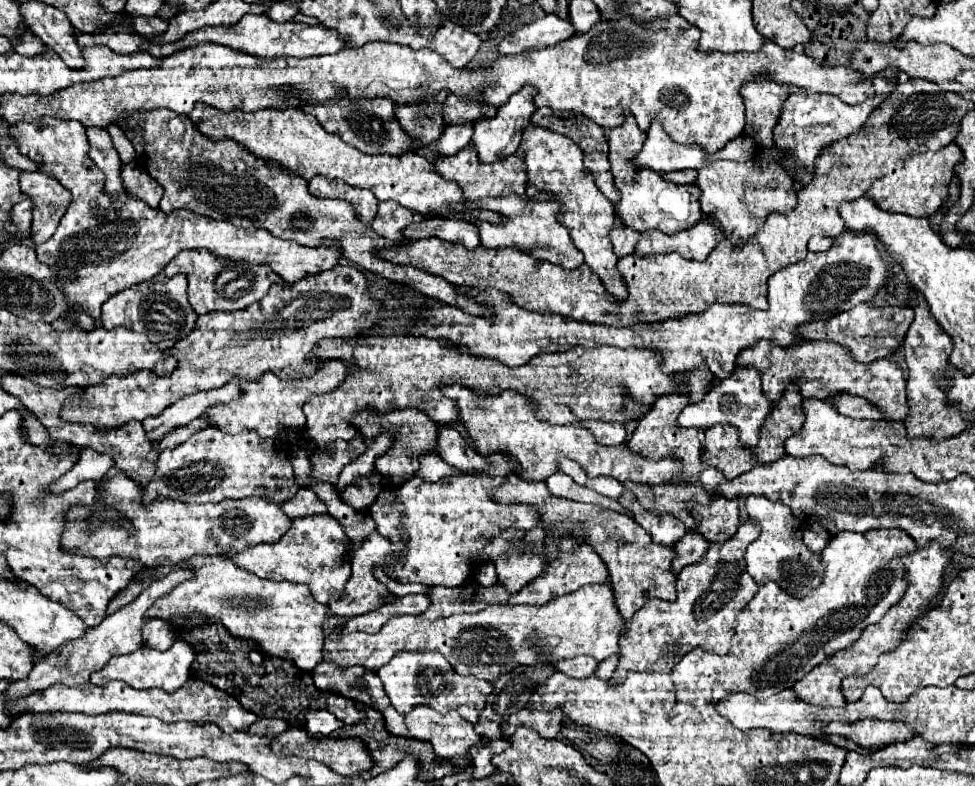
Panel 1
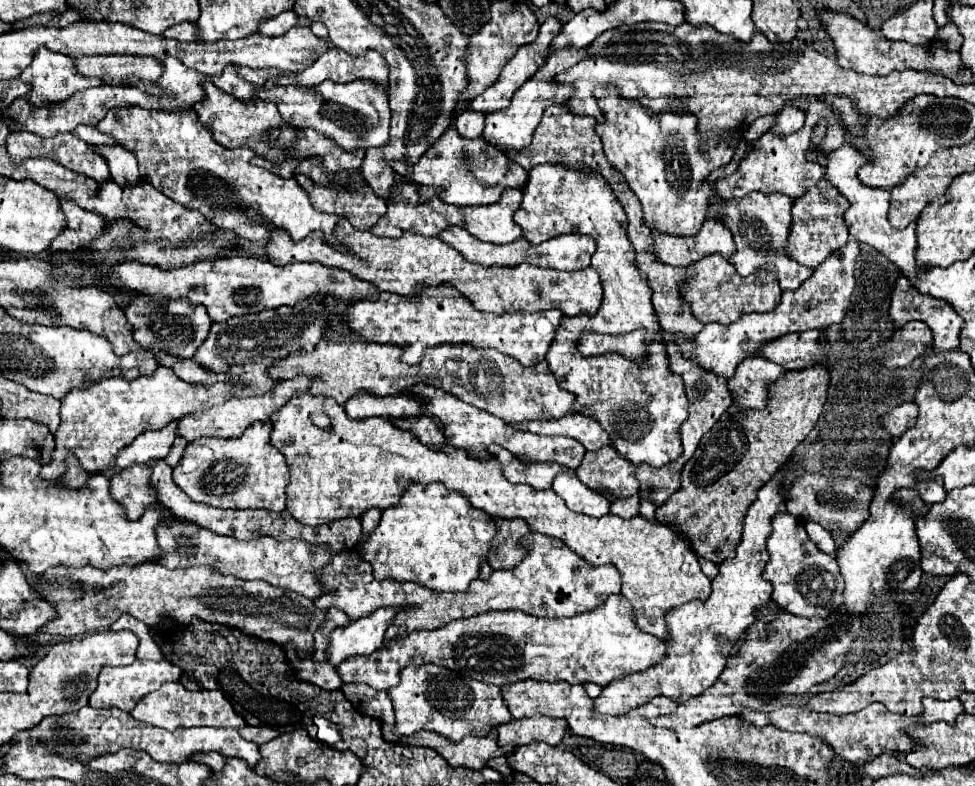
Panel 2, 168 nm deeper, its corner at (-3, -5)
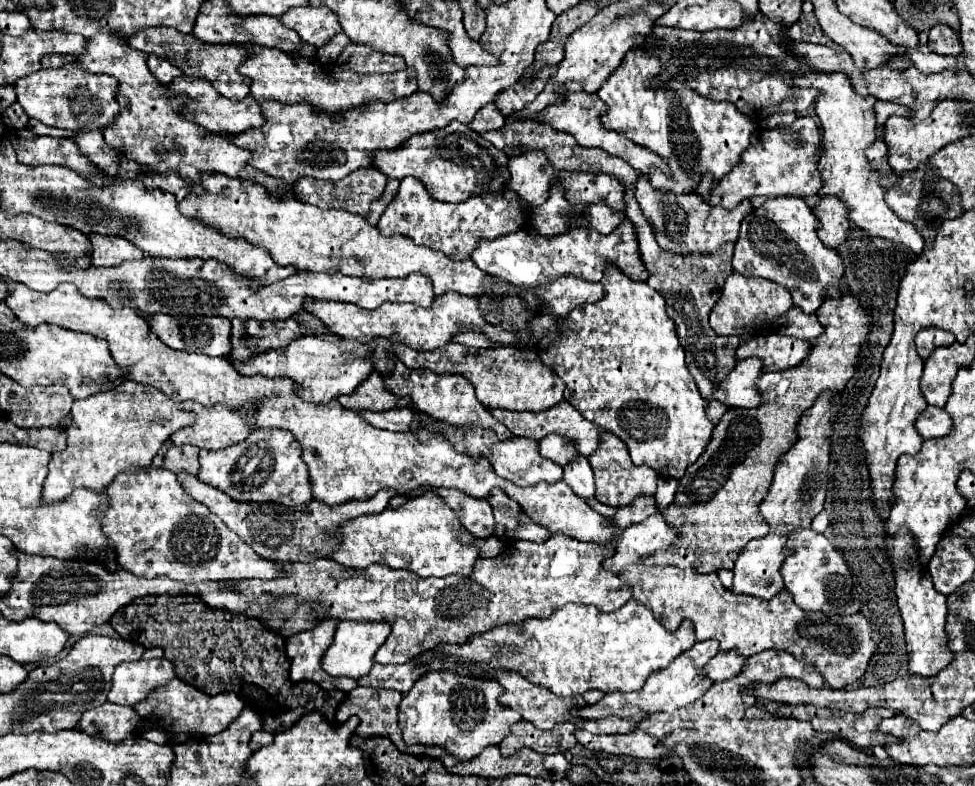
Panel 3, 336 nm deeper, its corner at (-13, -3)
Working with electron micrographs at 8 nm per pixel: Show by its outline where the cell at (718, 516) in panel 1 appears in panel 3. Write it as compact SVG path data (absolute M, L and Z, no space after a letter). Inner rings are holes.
M846 291L840 299L826 299L816 315L818 321L824 325L824 333L812 341L812 351L804 359L804 363L778 373L762 373L760 381L756 381L756 387L760 389L764 403L754 409L730 409L714 429L704 453L698 457L698 461L688 465L686 475L678 483L676 497L664 515L664 519L680 533L680 541L668 549L654 553L648 563L694 567L700 573L716 573L718 569L732 569L736 557L746 547L746 543L754 537L764 537L768 533L768 525L760 517L758 505L770 489L776 463L780 455L784 455L796 443L798 421L814 405L814 401L826 391L834 395L842 393L848 379L854 375L860 345L864 343L870 329L870 317L850 291Z

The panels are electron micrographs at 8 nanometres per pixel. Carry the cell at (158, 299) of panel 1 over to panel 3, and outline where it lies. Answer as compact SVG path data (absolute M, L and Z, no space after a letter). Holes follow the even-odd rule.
M156 313L150 319L150 329L172 349L190 351L190 353L204 353L210 357L226 357L230 353L230 321L224 317L172 317Z

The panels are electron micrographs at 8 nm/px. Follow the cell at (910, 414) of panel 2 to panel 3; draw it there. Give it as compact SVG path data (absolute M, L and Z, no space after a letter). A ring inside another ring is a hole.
M928 405L920 417L916 419L916 431L928 439L928 437L944 437L950 429L952 429L952 421L948 417L948 413L940 407L934 407L934 405Z

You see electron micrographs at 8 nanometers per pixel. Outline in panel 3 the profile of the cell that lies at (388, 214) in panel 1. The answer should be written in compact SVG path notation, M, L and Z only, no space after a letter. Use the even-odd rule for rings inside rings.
M404 177L394 201L382 213L378 229L384 235L400 233L412 237L416 245L426 245L456 261L464 261L480 239L500 239L526 227L530 211L532 207L518 193L512 193L512 189L504 189L500 195L476 195L464 203L440 203L426 193L424 183L416 177Z

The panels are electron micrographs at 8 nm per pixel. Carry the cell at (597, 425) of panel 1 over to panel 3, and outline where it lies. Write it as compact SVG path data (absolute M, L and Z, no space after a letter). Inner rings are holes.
M562 401L560 405L548 409L548 411L542 411L542 413L530 413L530 411L522 411L522 413L516 413L516 411L500 411L500 409L494 409L490 411L500 423L504 423L514 435L520 435L520 437L532 437L532 439L542 439L544 435L550 435L550 433L558 433L558 435L564 435L568 439L572 439L576 443L576 449L580 455L592 455L598 445L600 445L600 435L602 435L602 429L594 423L594 421L588 421L584 419L568 401Z

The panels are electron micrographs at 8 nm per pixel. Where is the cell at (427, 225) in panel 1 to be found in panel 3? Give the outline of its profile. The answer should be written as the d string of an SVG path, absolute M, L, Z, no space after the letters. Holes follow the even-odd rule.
M624 221L610 235L602 235L594 229L570 229L568 233L546 239L534 229L520 229L518 233L510 233L494 241L480 241L480 245L472 251L470 259L482 271L496 275L508 283L520 285L524 289L538 287L540 283L550 281L558 275L576 275L588 281L600 281L608 259L610 263L618 265L624 273L628 273L632 279L648 277L648 271L644 269L644 263L640 259L634 225L630 221Z

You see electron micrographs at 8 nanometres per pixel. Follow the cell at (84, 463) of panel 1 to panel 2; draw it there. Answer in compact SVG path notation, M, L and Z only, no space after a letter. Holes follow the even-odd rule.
M170 423L168 427L160 431L146 431L134 439L132 445L124 447L120 455L116 457L116 467L110 471L104 471L104 475L114 475L114 471L126 469L134 463L148 463L150 459L164 459L176 439L174 435L176 423Z

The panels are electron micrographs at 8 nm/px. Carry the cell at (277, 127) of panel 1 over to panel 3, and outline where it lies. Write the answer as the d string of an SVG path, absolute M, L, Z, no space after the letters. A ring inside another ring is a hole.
M180 75L176 81L170 83L170 93L172 95L186 95L188 97L188 107L184 109L184 113L196 121L198 125L202 125L204 129L212 131L212 133L226 133L226 135L238 135L246 129L252 127L262 127L266 123L266 117L262 113L262 105L254 99L254 97L244 97L244 101L232 101L220 93L216 93L216 89L212 87L210 81L204 81L202 77L188 77L188 75Z

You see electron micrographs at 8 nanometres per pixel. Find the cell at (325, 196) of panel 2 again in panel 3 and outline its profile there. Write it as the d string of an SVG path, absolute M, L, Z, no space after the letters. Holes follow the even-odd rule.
M366 167L366 169L356 169L356 171L352 171L352 173L346 175L342 181L336 181L336 183L312 179L312 177L300 179L298 183L294 183L294 193L296 193L296 197L298 197L300 201L312 203L312 205L322 207L322 209L338 207L338 209L356 213L356 215L360 215L360 217L368 217L368 213L370 213L370 203L376 201L376 199L384 193L384 185L386 185L384 173L380 173L380 171L374 169L374 167Z

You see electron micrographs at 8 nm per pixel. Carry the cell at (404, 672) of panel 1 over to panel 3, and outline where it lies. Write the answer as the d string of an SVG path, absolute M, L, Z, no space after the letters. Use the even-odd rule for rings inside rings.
M430 671L422 675L404 695L398 709L406 745L434 743L446 747L460 761L476 757L488 745L498 745L508 735L510 725L522 719L514 709L500 705L500 693L504 691L498 681L492 679L478 679L448 671Z

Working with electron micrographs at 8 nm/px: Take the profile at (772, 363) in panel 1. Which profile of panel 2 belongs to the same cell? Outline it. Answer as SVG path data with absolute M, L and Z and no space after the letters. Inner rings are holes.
M744 359L728 379L730 395L736 403L742 403L742 409L762 409L768 401L768 383L774 383L784 373L782 367L776 367L768 359Z

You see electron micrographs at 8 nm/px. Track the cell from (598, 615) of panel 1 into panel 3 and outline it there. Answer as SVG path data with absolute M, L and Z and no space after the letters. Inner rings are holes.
M634 599L612 613L602 613L592 605L564 605L548 619L530 617L524 619L518 627L500 625L488 633L470 637L470 641L464 645L436 645L436 649L414 657L404 665L374 663L370 673L358 679L358 685L408 693L416 679L428 671L432 659L452 657L470 669L516 671L526 679L530 677L532 683L548 687L554 695L560 697L586 693L590 689L600 689L604 693L638 691L650 673L668 667L694 643L694 629L688 621L684 621L676 633L670 633L654 619L648 607Z

